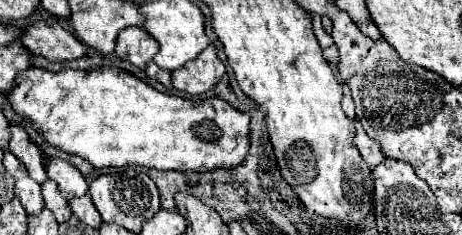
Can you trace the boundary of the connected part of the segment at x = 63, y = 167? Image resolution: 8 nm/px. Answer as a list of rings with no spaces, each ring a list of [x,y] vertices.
[[[52,158],[46,162],[46,172],[48,172],[48,178],[58,184],[58,188],[66,200],[84,196],[88,192],[88,182],[80,174],[80,170],[76,166],[72,166],[70,162]]]

